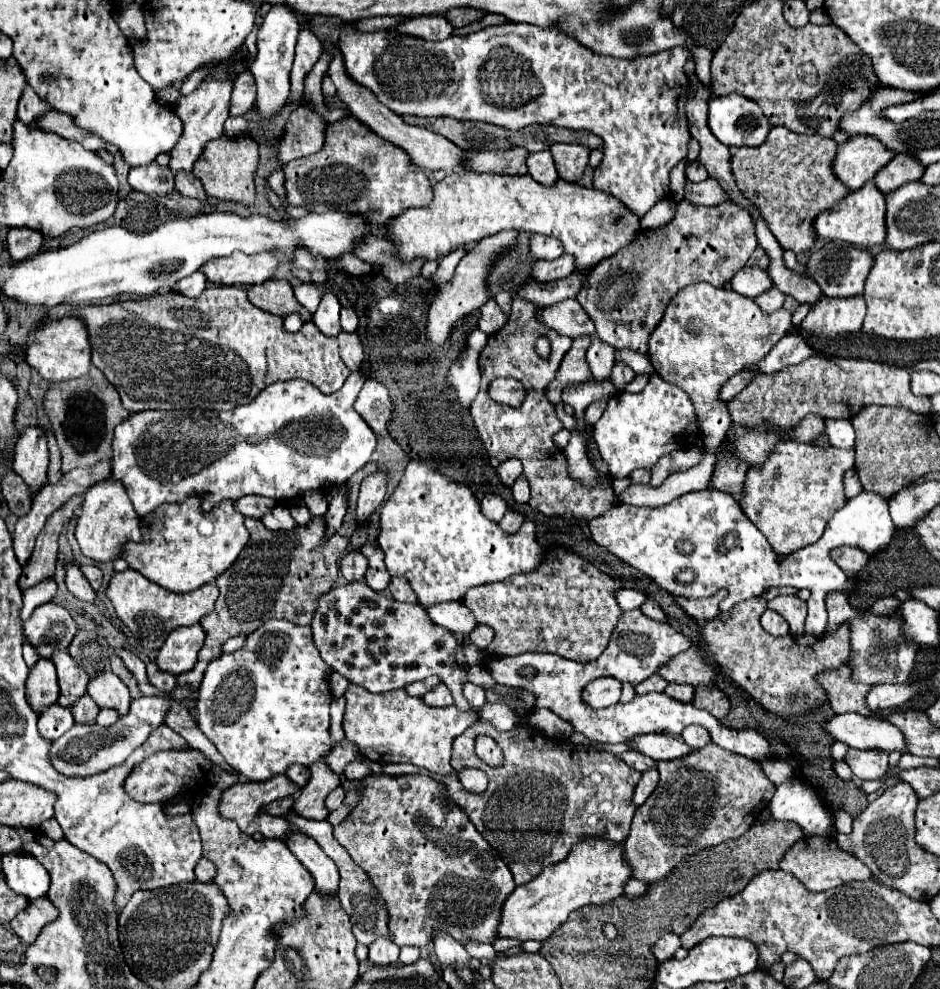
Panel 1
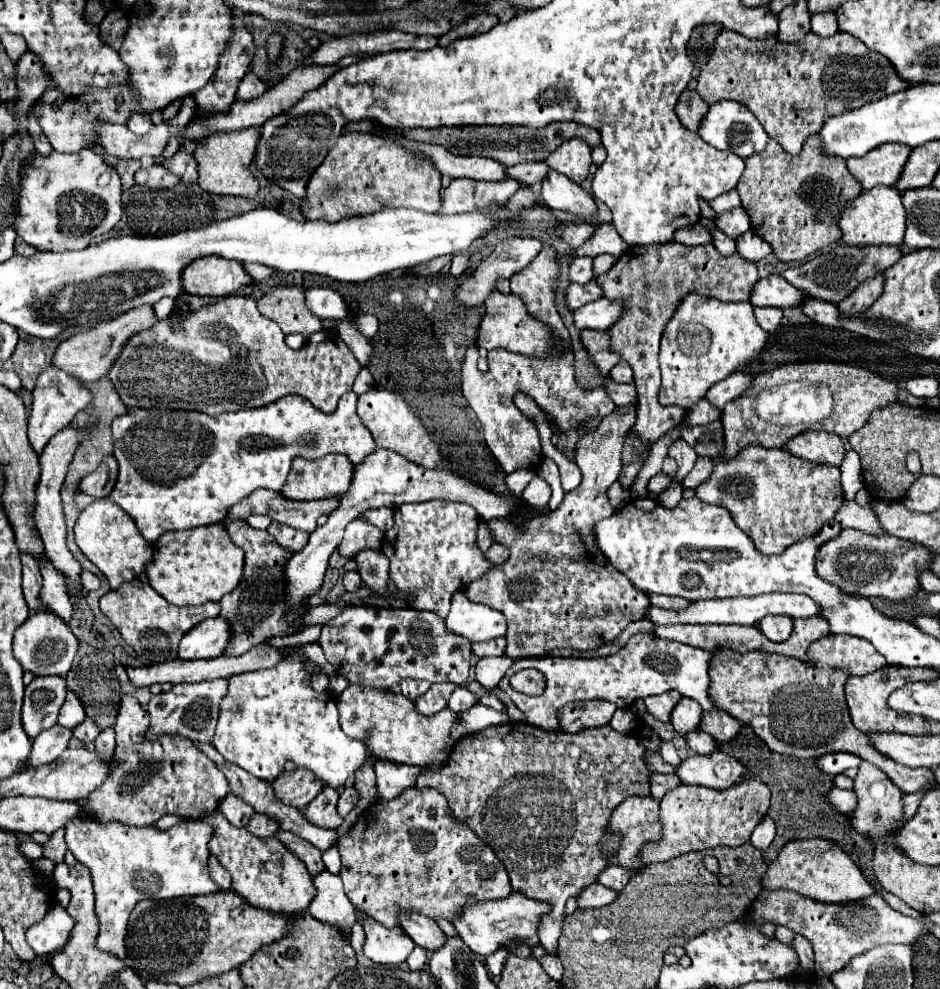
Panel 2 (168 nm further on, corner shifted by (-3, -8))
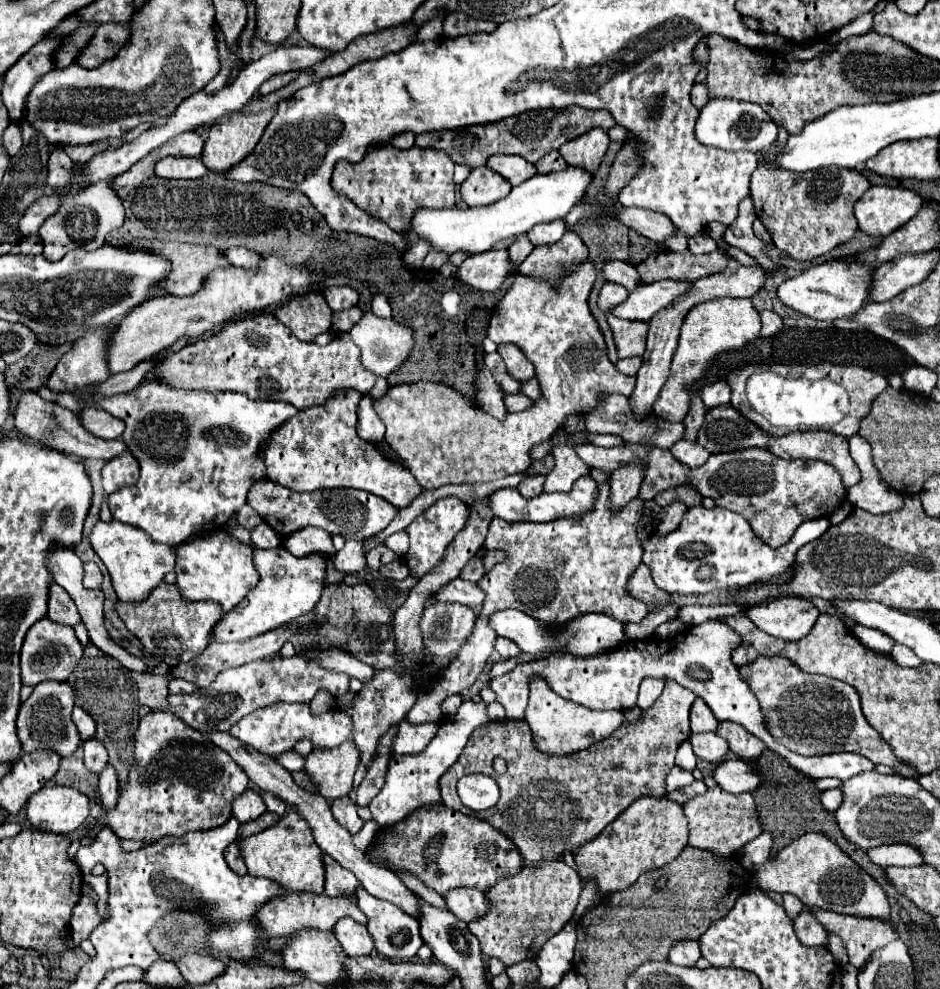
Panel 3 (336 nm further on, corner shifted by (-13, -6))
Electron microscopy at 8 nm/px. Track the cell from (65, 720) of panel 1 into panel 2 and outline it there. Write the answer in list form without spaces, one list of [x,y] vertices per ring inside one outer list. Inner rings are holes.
[[[56,724],[54,728],[48,728],[46,732],[40,732],[34,738],[34,748],[32,748],[28,766],[36,768],[40,764],[56,760],[66,750],[70,738],[72,738],[72,730],[70,728],[62,728],[60,724]]]

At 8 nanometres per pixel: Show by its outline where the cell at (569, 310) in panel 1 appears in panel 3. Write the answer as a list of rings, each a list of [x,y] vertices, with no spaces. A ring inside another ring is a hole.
[[[660,280],[654,284],[644,284],[632,290],[628,300],[612,308],[610,314],[624,320],[648,322],[656,312],[670,306],[678,296],[686,294],[690,288],[692,282],[688,280]]]

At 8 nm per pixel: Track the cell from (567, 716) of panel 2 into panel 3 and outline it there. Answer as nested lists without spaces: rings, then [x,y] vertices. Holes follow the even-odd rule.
[[[536,678],[530,684],[530,702],[528,702],[524,720],[528,722],[534,746],[540,752],[554,754],[554,756],[568,756],[608,738],[624,722],[624,714],[620,710],[598,712],[580,704],[574,704],[570,700],[564,700],[558,694],[554,694],[548,688],[548,684],[544,684],[544,680]]]

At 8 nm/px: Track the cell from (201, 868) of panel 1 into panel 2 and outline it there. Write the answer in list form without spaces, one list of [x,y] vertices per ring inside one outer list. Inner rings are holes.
[[[210,856],[208,870],[210,870],[210,878],[218,884],[218,888],[220,888],[222,892],[230,890],[230,874],[220,866],[220,862],[218,862],[214,856]]]

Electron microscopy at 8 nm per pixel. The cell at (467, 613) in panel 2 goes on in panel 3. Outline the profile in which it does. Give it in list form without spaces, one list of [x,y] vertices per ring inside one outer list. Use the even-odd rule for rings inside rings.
[[[500,610],[490,616],[490,626],[496,630],[498,636],[510,638],[518,644],[522,652],[528,652],[536,656],[538,652],[570,652],[572,656],[596,656],[606,654],[622,644],[628,642],[624,634],[624,622],[616,622],[614,618],[608,618],[606,614],[584,614],[572,618],[572,622],[566,622],[564,626],[548,626],[520,610]]]

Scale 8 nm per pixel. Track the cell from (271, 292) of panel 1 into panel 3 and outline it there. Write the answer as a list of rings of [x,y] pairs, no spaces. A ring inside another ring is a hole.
[[[310,292],[308,296],[292,298],[290,302],[276,308],[274,316],[288,326],[298,340],[312,342],[318,334],[330,330],[332,310],[324,302],[322,292]]]

